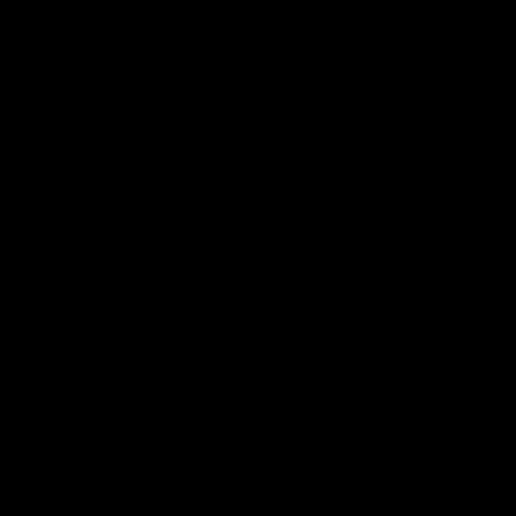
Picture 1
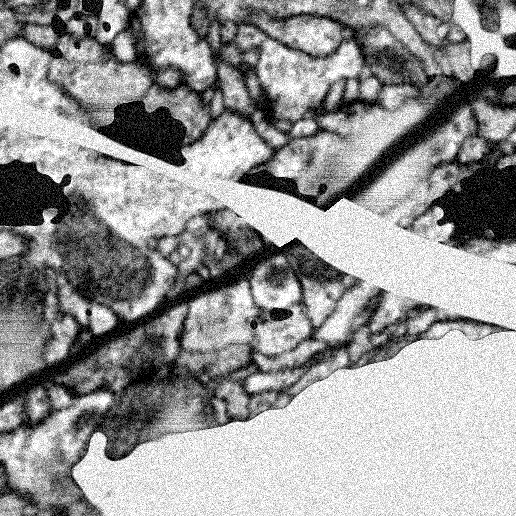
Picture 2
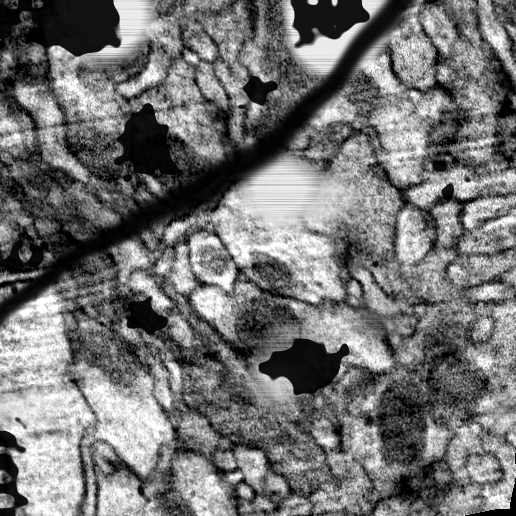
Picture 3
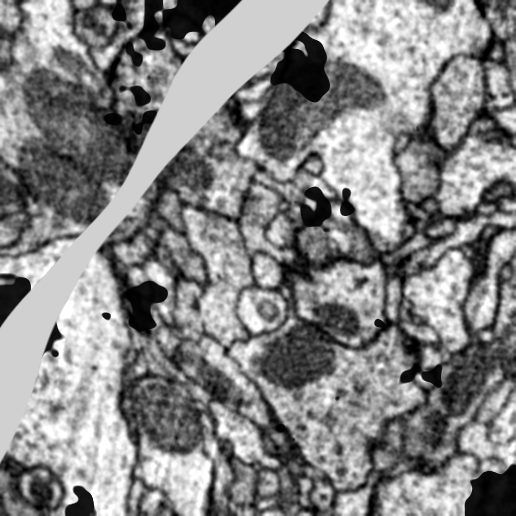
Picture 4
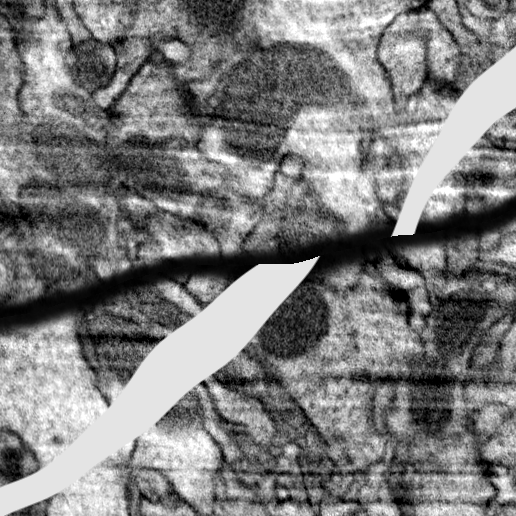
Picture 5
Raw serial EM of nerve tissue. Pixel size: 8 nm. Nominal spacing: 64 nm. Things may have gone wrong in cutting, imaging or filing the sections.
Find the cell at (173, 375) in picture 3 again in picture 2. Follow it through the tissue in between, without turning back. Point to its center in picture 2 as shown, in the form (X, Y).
(429, 232)

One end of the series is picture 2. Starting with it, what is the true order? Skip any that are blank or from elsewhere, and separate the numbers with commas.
2, 4, 5, 3

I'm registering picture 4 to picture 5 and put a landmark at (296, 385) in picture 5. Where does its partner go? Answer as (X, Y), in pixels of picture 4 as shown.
(287, 410)

